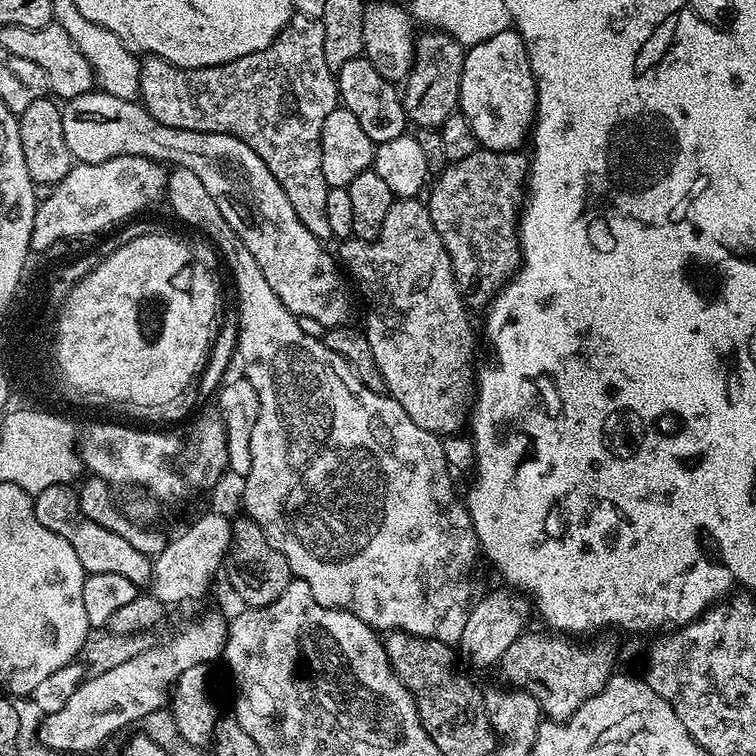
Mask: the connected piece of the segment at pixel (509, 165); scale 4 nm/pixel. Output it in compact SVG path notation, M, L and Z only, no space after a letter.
M483 146L477 147L474 154L461 160L451 161L440 172L440 177L431 185L426 196L428 213L450 254L450 266L454 270L456 286L466 294L469 309L483 309L491 297L497 295L506 281L519 269L522 263L518 221L522 215L522 205L526 200L525 184L528 178L530 160L523 151L495 152Z

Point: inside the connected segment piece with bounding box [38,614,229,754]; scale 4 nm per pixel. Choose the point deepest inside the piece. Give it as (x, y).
(103, 704)

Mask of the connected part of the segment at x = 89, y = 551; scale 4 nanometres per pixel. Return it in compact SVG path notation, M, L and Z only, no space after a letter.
M69 485L46 486L46 490L35 493L32 505L38 522L42 522L46 530L54 530L59 536L66 538L70 546L74 546L74 554L78 554L78 562L82 562L85 573L123 574L138 586L147 585L151 581L152 560L130 546L121 534L116 534L114 530L108 530L84 516L80 512L77 493Z

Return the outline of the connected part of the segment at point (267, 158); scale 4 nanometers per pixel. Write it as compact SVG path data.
M294 14L288 19L288 25L274 38L274 42L270 42L270 46L266 46L266 50L258 50L254 54L246 54L246 58L238 58L234 62L226 62L209 68L179 68L162 58L149 56L140 65L139 99L153 118L168 127L192 131L221 132L241 139L242 142L250 146L251 150L254 150L255 154L258 154L259 158L262 158L263 162L266 162L266 166L272 164L272 160L284 160L284 156L288 156L288 160L292 160L292 156L296 156L296 160L300 160L300 156L316 156L316 136L322 138L322 122L326 118L326 114L330 114L330 110L338 107L336 76L330 70L330 66L326 66L324 23L315 15L300 16L300 14Z

